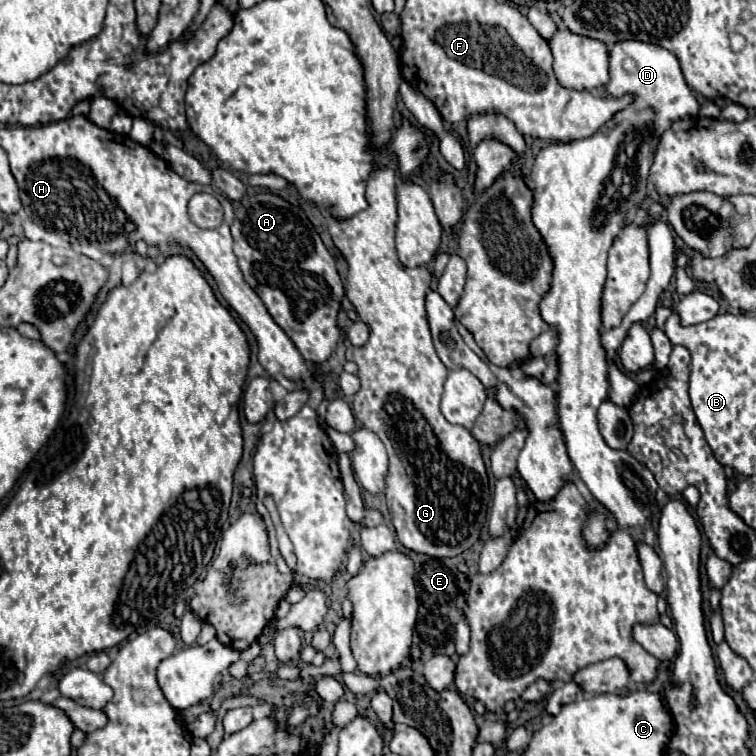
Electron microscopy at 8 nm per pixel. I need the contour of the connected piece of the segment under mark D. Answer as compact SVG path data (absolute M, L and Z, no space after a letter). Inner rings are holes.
M627 40L627 42L615 42L609 48L609 82L605 86L607 98L621 98L625 94L631 94L633 100L619 110L607 124L603 124L597 134L591 138L581 138L573 142L551 142L549 146L541 148L541 152L535 156L535 164L531 174L527 176L527 184L535 190L535 202L533 202L533 224L541 232L555 268L553 268L553 282L551 290L545 294L543 302L539 304L541 316L547 324L559 330L559 344L557 344L557 356L559 356L559 422L565 434L565 444L569 458L575 466L577 476L585 482L591 496L615 518L615 522L621 528L629 528L637 534L643 534L647 520L655 514L655 492L657 482L653 474L639 464L631 454L613 450L605 444L603 436L597 428L597 410L601 402L607 398L605 390L601 390L601 378L607 378L607 362L605 352L601 348L599 340L599 328L601 328L601 292L607 276L607 252L621 232L621 228L631 222L629 212L635 212L645 194L647 194L647 172L653 162L655 146L659 144L659 138L671 122L679 118L695 118L699 112L699 104L695 96L691 94L683 72L679 68L679 60L669 50L639 42L639 40ZM619 164L619 182L613 178Z

